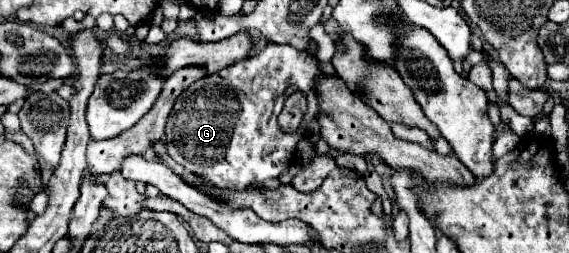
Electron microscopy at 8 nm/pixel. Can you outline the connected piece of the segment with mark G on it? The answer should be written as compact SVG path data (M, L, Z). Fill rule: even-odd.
M267 44L265 50L193 82L181 92L167 118L165 136L169 156L217 188L245 190L253 180L277 178L295 160L297 142L305 138L305 126L315 120L317 96L313 94L313 82L319 76L317 60L307 52L293 46ZM293 92L305 94L307 114L299 130L287 134L277 124L275 102Z

